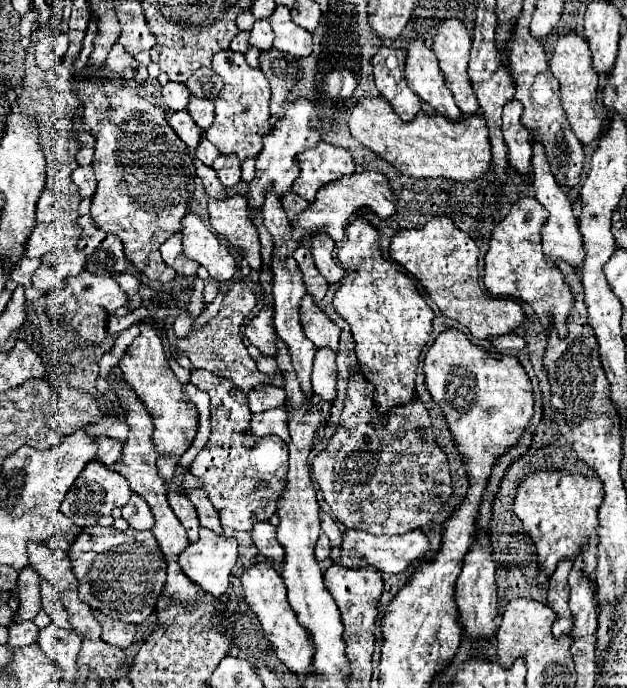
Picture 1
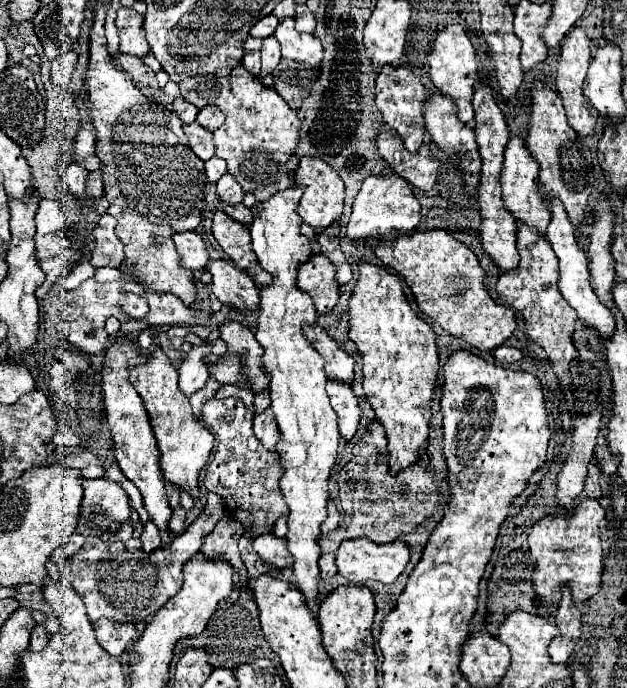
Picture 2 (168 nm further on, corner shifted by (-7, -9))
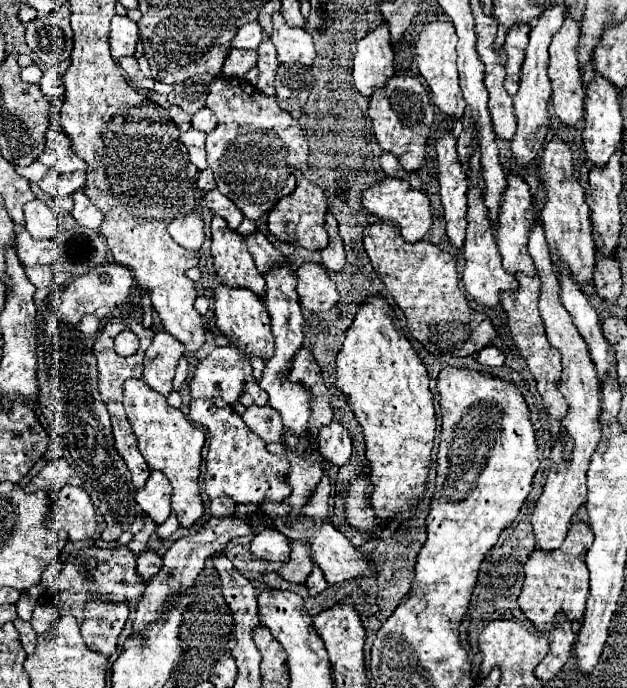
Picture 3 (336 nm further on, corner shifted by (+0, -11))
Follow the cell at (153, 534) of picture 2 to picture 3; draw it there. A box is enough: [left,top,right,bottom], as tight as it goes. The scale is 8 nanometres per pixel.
[136,548,162,582]

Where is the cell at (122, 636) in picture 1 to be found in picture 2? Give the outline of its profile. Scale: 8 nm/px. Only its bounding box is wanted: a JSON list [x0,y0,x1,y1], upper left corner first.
[93,620,137,658]

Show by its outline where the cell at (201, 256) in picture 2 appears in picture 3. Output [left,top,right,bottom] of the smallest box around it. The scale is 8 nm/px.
[168,214,204,252]

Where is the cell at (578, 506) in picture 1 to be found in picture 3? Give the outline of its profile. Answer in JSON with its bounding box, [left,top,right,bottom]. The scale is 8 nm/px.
[518,522,594,630]

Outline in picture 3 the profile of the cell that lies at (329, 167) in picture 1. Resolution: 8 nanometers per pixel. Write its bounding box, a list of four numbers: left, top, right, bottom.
[268,180,328,250]

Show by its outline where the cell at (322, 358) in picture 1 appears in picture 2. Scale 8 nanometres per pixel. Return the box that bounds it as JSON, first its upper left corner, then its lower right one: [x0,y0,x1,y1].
[327,382,361,440]

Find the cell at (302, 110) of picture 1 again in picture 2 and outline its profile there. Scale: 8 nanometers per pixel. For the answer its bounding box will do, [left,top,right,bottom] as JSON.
[251,186,339,614]

